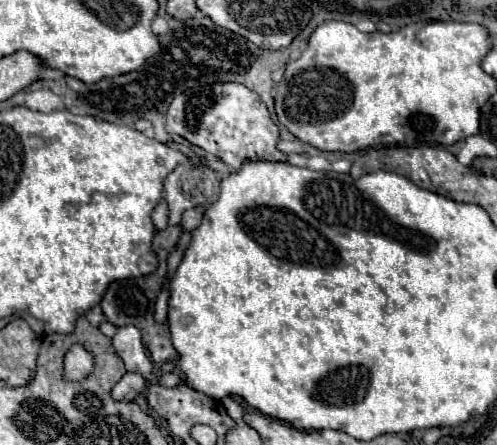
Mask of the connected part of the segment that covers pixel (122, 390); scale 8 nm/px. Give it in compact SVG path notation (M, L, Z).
M127 372L127 374L113 386L111 396L113 396L115 400L127 400L127 402L131 402L131 400L135 400L135 398L143 392L143 388L145 388L145 378L143 378L141 374L131 374L131 372Z

